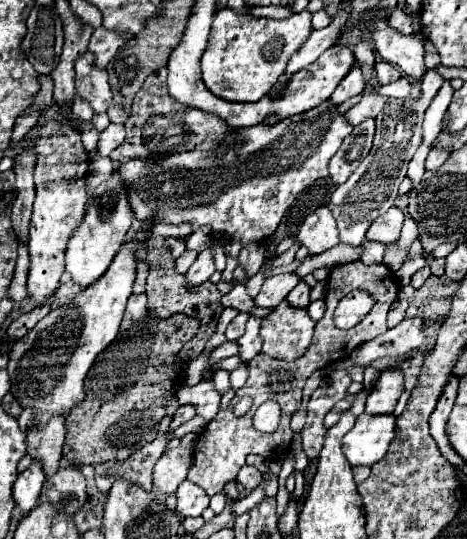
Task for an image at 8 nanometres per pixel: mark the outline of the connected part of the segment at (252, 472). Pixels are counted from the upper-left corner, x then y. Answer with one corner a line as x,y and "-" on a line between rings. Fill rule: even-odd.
242,466
240,472
238,472
236,482
242,484
242,486
250,492
250,490
254,490
254,488
262,482
262,474
260,474
260,470
254,468
254,466

